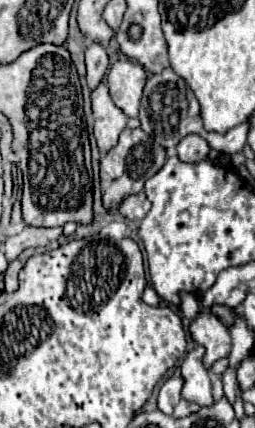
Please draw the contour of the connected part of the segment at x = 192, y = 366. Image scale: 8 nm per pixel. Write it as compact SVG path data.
M194 347L184 363L182 363L182 379L184 379L184 387L182 387L182 397L200 405L200 407L212 407L214 399L212 399L212 385L210 385L210 377L208 377L208 369L202 365L202 357L204 351L202 347Z

